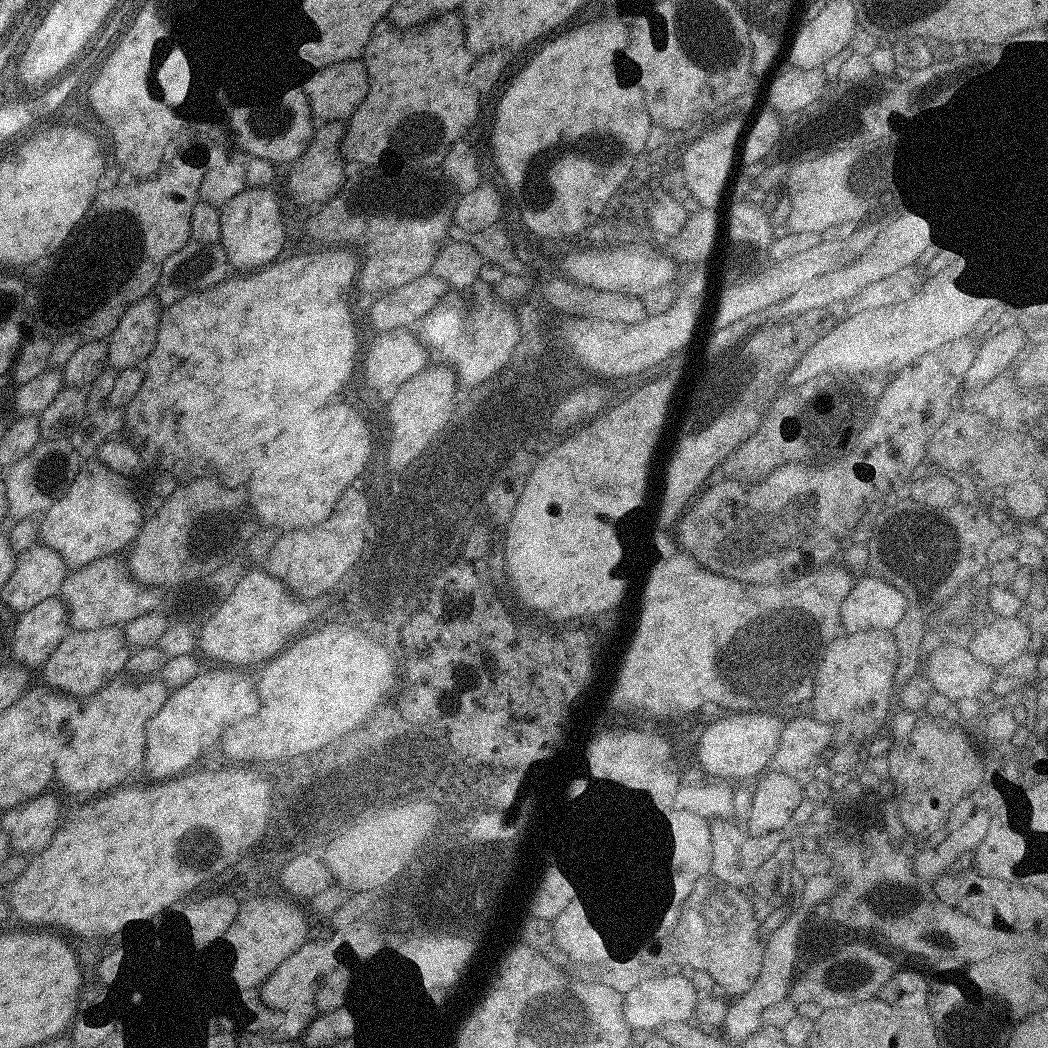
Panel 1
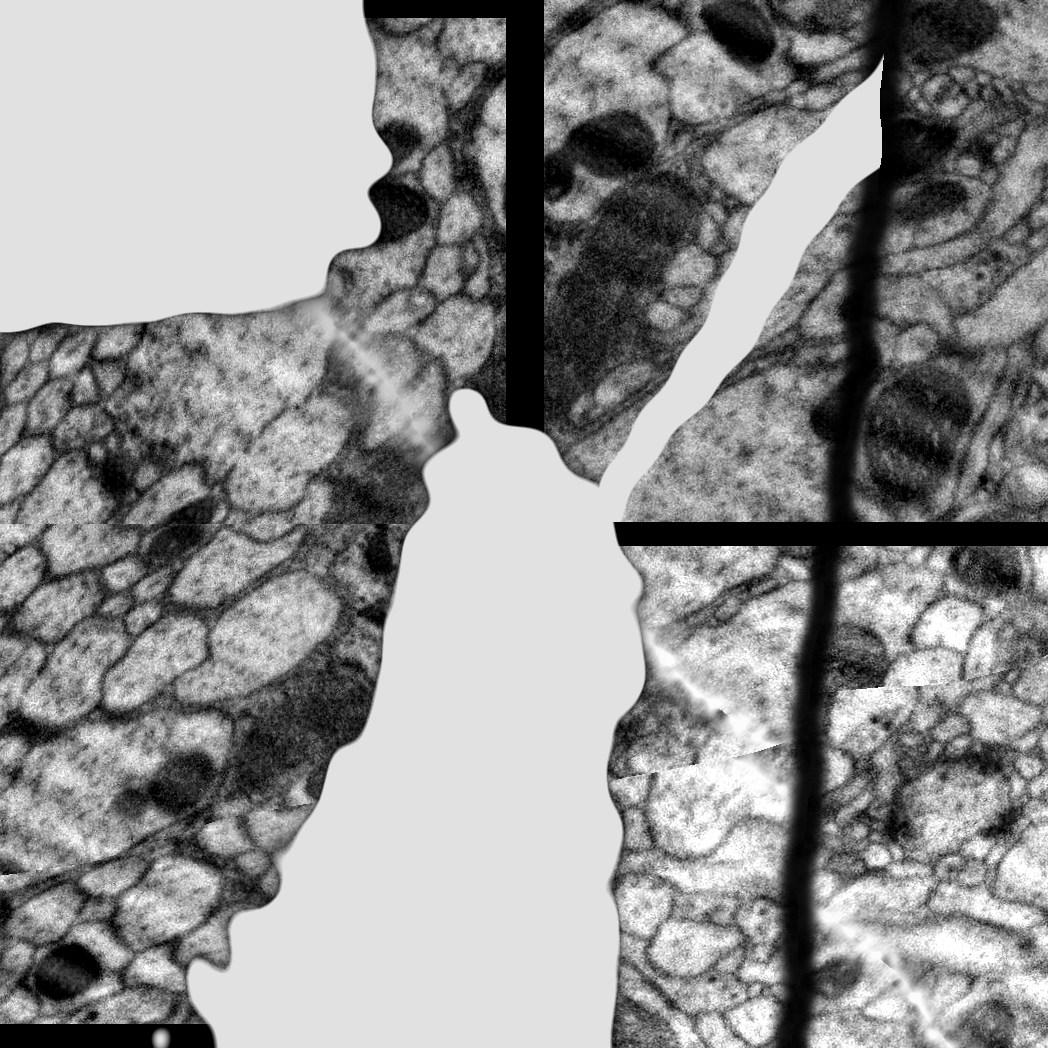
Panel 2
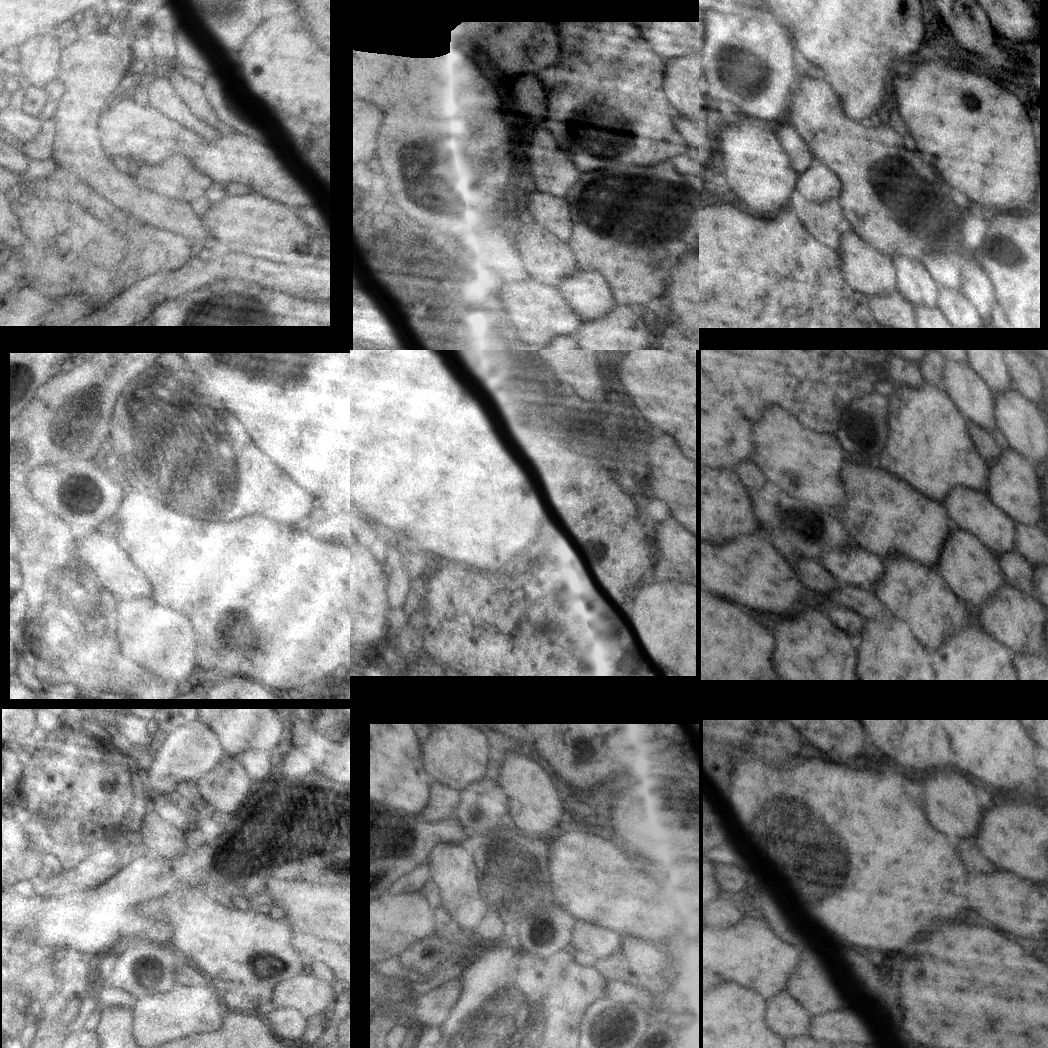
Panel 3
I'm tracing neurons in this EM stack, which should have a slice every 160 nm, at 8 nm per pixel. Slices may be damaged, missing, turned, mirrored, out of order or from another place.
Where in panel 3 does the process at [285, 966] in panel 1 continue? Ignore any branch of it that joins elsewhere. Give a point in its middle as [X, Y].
[747, 953]

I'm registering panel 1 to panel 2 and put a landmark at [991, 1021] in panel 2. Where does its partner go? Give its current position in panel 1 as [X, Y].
[994, 999]

